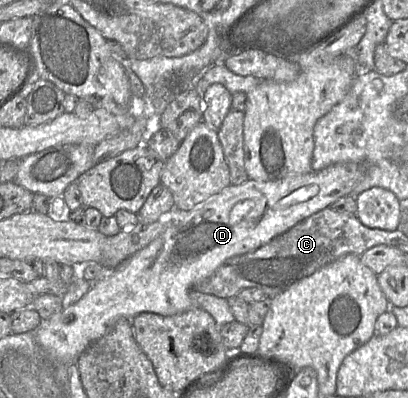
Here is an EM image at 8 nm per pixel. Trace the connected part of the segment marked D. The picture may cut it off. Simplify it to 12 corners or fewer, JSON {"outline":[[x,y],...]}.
{"outline":[[358,163],[231,184],[42,320],[76,364],[119,319],[198,282],[349,195]]}

